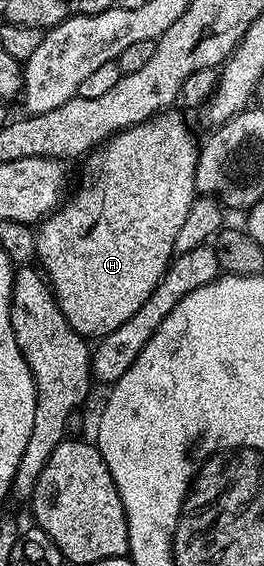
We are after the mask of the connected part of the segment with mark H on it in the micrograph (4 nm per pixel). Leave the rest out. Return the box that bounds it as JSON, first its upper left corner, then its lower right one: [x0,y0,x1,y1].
[35,111,201,339]

